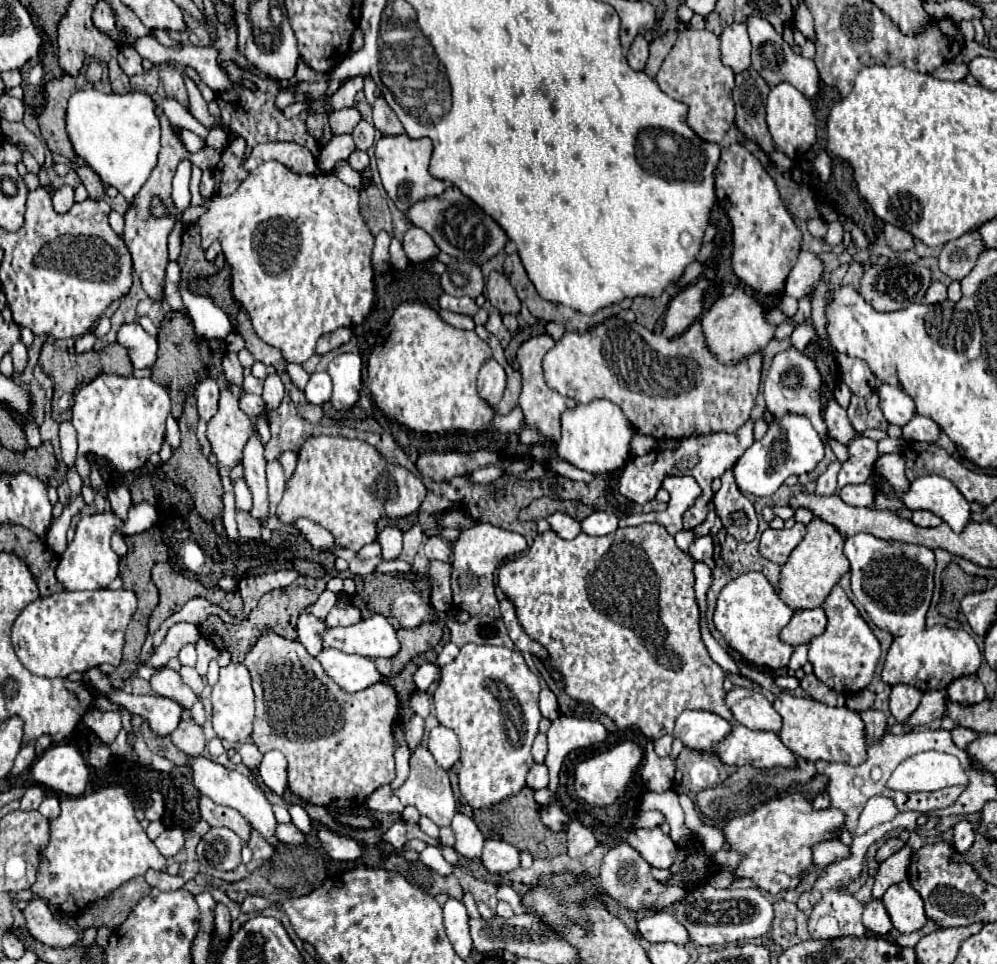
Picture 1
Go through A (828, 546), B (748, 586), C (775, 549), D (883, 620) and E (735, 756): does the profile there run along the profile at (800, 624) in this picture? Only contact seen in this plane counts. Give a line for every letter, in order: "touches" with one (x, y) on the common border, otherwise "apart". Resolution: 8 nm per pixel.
A: touches (807, 608)
B: touches (781, 630)
C: apart
D: apart
E: apart

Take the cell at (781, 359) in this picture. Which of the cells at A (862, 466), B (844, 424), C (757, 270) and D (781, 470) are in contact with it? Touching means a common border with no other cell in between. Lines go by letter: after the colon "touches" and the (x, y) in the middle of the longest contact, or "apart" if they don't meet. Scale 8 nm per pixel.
A: touches (848, 454)
B: touches (826, 429)
C: apart
D: touches (804, 416)

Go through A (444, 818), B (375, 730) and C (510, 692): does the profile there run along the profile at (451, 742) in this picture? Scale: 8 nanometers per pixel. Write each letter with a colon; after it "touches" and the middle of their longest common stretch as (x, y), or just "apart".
A: touches (435, 760)
B: apart
C: touches (457, 739)

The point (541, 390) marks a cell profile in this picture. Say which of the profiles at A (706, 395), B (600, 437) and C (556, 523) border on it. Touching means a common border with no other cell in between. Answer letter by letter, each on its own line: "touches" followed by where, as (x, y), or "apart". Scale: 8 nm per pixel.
A: touches (547, 383)
B: touches (560, 422)
C: apart

